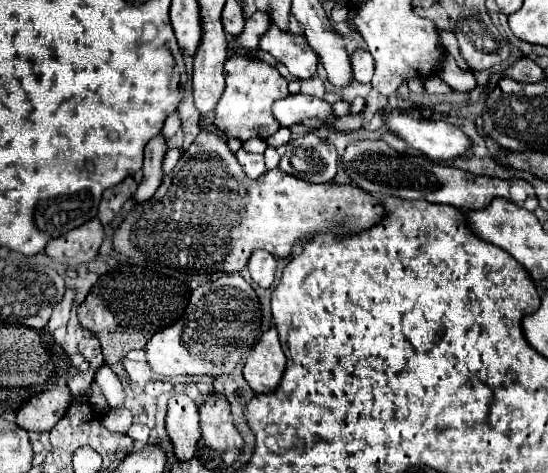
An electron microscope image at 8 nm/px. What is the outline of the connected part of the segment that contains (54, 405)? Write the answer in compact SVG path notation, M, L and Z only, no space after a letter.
M54 387L34 395L16 411L16 423L24 431L50 431L68 411L72 395L68 387Z

